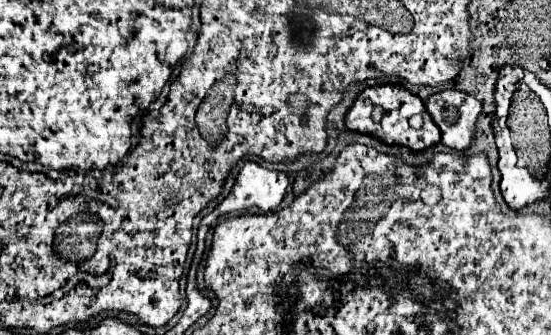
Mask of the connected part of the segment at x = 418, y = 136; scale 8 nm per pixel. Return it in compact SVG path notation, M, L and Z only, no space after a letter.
M385 83L385 85L373 85L373 87L365 87L353 101L353 105L349 107L347 115L345 115L345 125L353 131L361 131L361 133L367 133L367 135L375 135L379 139L383 139L385 143L397 143L397 145L405 145L409 147L411 151L421 151L421 149L427 149L435 143L441 141L441 133L437 129L437 125L433 123L431 115L427 113L427 121L425 121L425 127L421 129L413 129L409 125L409 117L411 115L425 115L425 105L423 101L409 93L403 85L391 85L391 83Z

